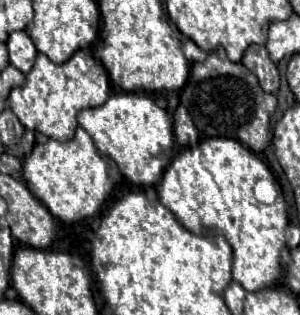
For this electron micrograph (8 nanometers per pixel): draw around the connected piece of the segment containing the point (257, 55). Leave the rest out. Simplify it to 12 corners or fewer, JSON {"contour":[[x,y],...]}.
{"contour":[[248,46],[242,64],[264,92],[278,92],[280,74],[266,46]]}

